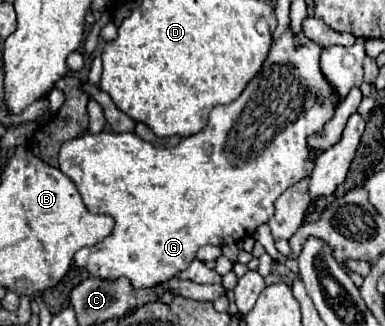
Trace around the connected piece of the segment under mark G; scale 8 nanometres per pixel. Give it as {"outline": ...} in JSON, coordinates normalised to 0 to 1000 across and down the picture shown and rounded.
{"outline":[[[745,89],[730,113],[709,120],[704,156],[699,156],[699,169],[694,169],[694,181],[683,193],[683,212],[647,248],[636,279],[605,316],[595,316],[595,322],[564,322],[548,340],[548,353],[543,353],[538,390],[522,408],[512,408],[512,414],[470,426],[455,451],[403,451],[397,439],[371,433],[351,408],[294,408],[294,402],[262,402],[252,414],[216,408],[216,414],[164,439],[164,451],[153,463],[153,518],[200,567],[200,580],[205,580],[205,592],[216,604],[216,623],[226,629],[226,641],[236,653],[273,653],[273,660],[288,660],[299,672],[294,715],[283,727],[273,727],[268,739],[247,745],[242,758],[216,758],[210,770],[200,770],[195,794],[190,794],[190,813],[210,819],[210,825],[226,825],[231,844],[262,850],[262,856],[330,850],[351,887],[361,887],[361,880],[397,880],[397,874],[408,874],[418,862],[434,862],[434,856],[465,844],[470,831],[481,831],[491,819],[491,807],[506,794],[506,776],[512,776],[517,758],[527,758],[527,752],[564,752],[564,758],[574,758],[579,745],[616,745],[616,739],[657,721],[673,690],[694,684],[699,666],[709,660],[709,623],[714,623],[714,610],[740,580],[751,580],[756,567],[777,561],[782,549],[792,549],[792,543],[803,543],[813,531],[818,488],[839,469],[839,457],[813,457],[803,445],[803,420],[808,414],[834,414],[844,377],[865,365],[875,328],[886,322],[881,291],[870,285],[865,261],[844,242],[844,230],[839,230],[839,218],[829,206],[834,156],[839,150],[829,138],[818,138],[808,120],[797,120],[787,95],[782,101],[761,101],[756,89]]]}

